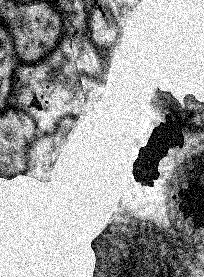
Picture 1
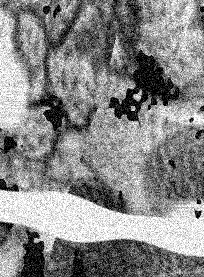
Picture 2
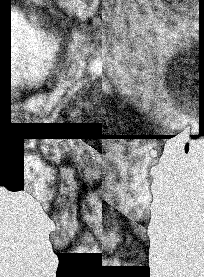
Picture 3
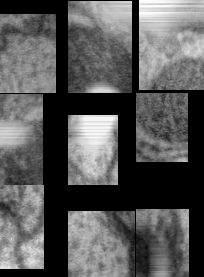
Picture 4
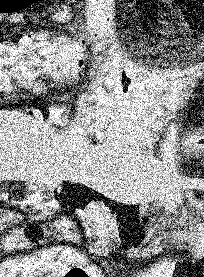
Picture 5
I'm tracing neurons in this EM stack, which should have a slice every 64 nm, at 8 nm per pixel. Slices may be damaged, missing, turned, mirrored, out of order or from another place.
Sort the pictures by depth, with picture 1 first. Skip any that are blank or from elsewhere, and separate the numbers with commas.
1, 2, 5, 4, 3

